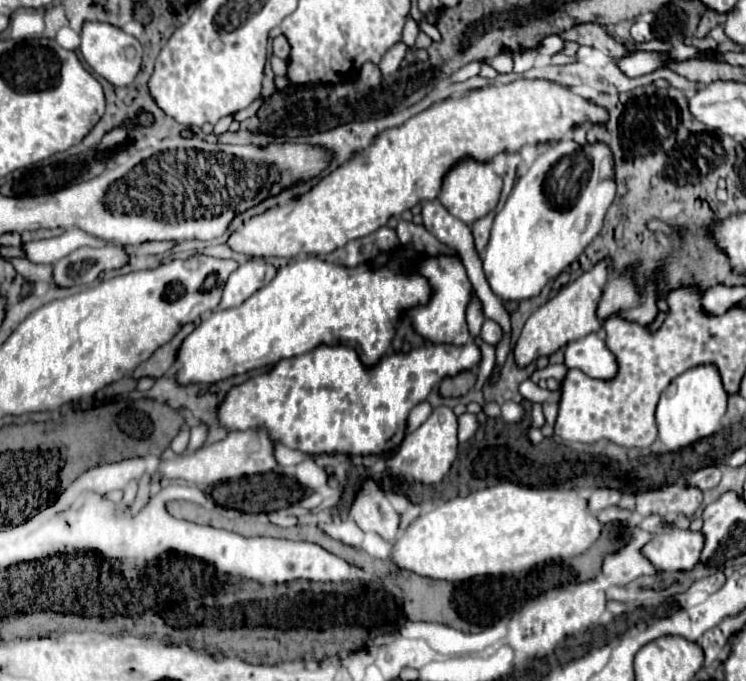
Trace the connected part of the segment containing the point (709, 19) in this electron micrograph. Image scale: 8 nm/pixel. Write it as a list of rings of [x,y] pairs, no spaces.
[[[707,10],[699,22],[699,28],[697,28],[697,38],[705,38],[709,34],[711,28],[719,26],[725,22],[725,14],[719,14],[715,10]]]

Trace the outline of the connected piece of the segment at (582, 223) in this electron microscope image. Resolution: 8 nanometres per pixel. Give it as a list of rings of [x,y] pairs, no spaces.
[[[597,142],[585,148],[571,144],[563,154],[557,146],[561,148],[561,144],[553,144],[549,156],[545,150],[537,156],[493,220],[491,238],[483,252],[483,272],[491,290],[505,302],[539,296],[549,280],[575,262],[599,234],[605,212],[615,198],[613,154],[605,144]]]

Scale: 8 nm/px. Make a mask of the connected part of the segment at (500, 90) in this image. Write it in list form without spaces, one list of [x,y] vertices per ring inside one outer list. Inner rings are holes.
[[[519,78],[503,86],[485,86],[481,90],[471,90],[461,96],[451,96],[439,104],[433,104],[425,112],[409,118],[403,126],[381,132],[371,144],[371,148],[355,154],[353,160],[323,178],[311,192],[303,194],[299,202],[291,202],[285,208],[271,208],[269,212],[247,220],[241,230],[231,234],[227,244],[231,246],[231,250],[251,258],[293,258],[301,252],[325,256],[345,246],[349,240],[369,236],[377,228],[385,226],[391,216],[399,216],[401,212],[413,208],[419,200],[435,200],[443,188],[445,174],[467,158],[473,158],[475,162],[491,162],[497,154],[519,152],[525,144],[557,142],[565,138],[577,124],[605,124],[607,120],[609,112],[603,106],[597,106],[573,94],[567,86],[541,78]]]

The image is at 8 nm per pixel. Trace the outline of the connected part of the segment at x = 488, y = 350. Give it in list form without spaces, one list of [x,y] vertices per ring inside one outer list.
[[[480,337],[475,339],[475,343],[479,346],[482,355],[475,388],[481,390],[495,363],[495,347],[488,345]]]

